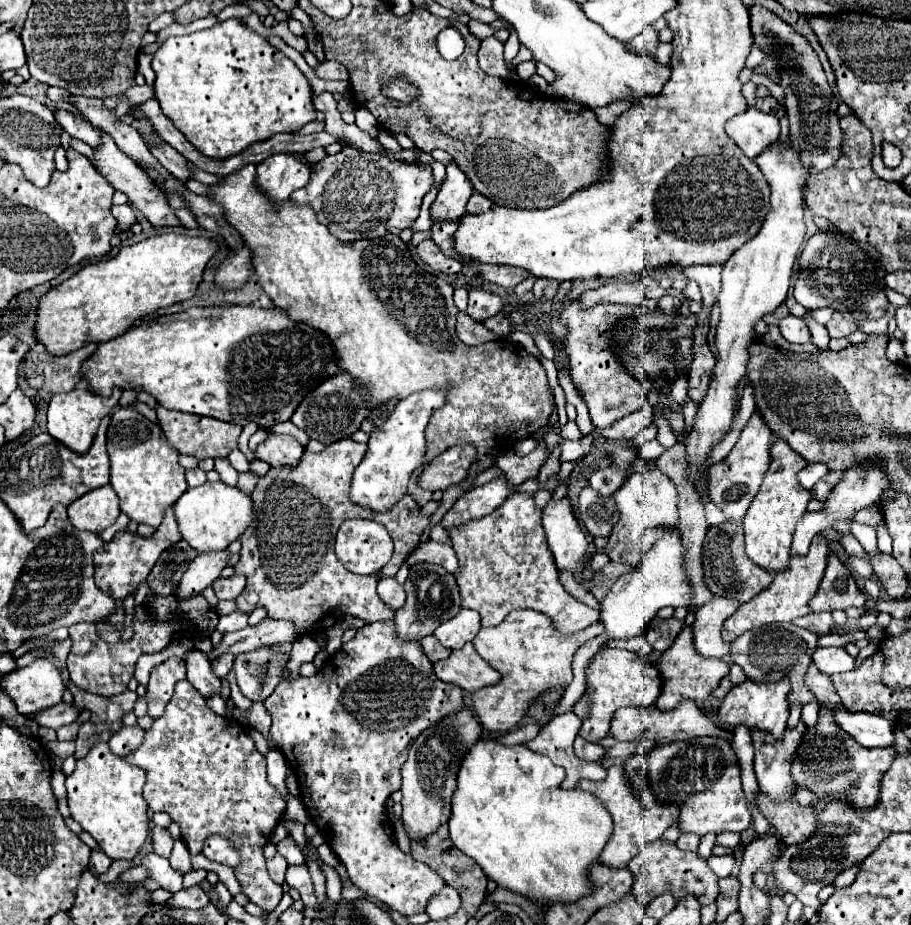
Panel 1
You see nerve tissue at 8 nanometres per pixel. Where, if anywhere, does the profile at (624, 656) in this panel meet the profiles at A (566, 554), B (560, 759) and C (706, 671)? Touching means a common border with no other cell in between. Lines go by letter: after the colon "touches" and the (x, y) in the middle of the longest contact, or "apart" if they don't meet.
A: apart
B: touches (580, 718)
C: touches (661, 683)

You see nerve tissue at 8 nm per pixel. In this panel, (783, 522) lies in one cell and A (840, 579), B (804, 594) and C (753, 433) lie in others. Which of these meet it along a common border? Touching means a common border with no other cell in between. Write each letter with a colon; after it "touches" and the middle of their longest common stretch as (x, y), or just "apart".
A: apart
B: touches (786, 569)
C: touches (762, 479)

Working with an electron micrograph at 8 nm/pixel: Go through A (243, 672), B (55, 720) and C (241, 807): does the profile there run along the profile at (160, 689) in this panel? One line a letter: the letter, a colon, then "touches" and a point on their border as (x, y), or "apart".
A: apart
B: apart
C: touches (171, 697)

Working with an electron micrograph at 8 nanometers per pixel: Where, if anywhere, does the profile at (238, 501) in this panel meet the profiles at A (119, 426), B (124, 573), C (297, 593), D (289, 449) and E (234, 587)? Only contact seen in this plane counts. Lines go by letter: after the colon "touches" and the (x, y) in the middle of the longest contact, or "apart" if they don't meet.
A: touches (179, 496)
B: touches (177, 522)
C: touches (252, 517)
D: apart
E: apart

